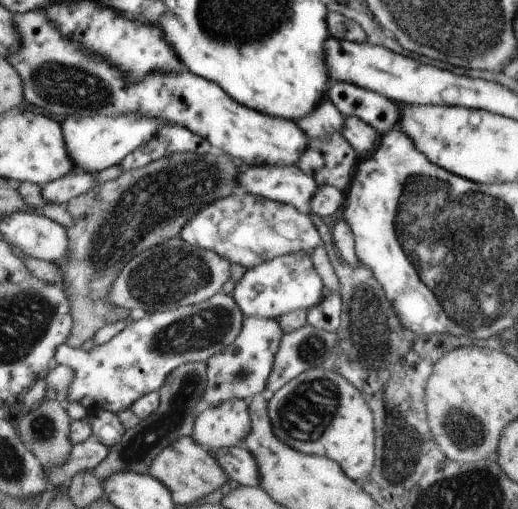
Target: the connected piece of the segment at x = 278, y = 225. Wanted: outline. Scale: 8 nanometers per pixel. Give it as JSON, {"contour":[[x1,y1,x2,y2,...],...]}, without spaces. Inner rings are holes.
{"contour":[[242,188,236,190,232,197,218,199,200,211,187,224,181,238,192,243,192,247,214,251,247,270,282,256,311,253,316,247,324,245,323,236,311,214,300,212,292,205,253,195]]}

